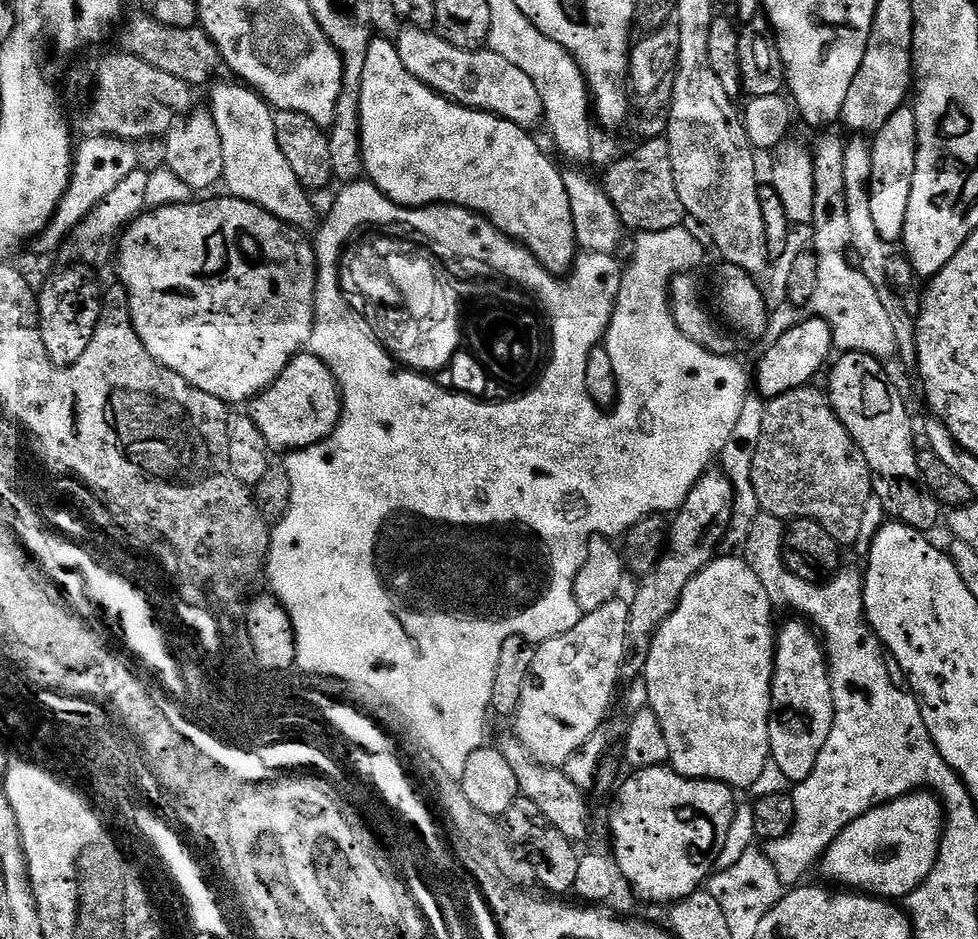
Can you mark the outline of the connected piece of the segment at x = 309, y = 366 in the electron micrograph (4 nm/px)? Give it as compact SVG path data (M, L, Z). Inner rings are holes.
M304 350L301 356L296 356L280 373L276 379L269 383L269 390L274 390L274 398L264 398L264 391L261 390L252 397L250 401L250 419L256 425L257 430L262 434L269 449L288 448L287 450L303 450L311 448L314 444L319 444L329 432L336 426L336 421L340 419L340 409L342 401L340 390L336 387L336 380L332 377L328 367L319 358L312 355L311 351Z

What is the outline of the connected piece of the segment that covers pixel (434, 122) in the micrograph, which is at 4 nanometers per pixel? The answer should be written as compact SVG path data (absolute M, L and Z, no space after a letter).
M374 38L370 42L366 54L366 66L362 66L362 82L360 83L360 157L364 159L364 172L367 179L401 208L424 208L433 204L449 204L466 208L469 213L477 216L487 217L489 223L498 231L504 233L508 238L515 238L519 241L531 253L541 269L545 268L548 272L563 272L564 274L572 268L573 261L578 255L570 198L566 194L562 172L552 165L551 158L544 156L543 150L528 136L531 135L525 129L519 128L512 120L505 120L503 116L496 116L492 112L482 112L479 108L456 104L448 97L440 95L437 89L428 88L422 82L418 82L418 78L414 78L414 74L410 74L406 70L406 66L402 66L402 58L398 58L398 50L391 39Z

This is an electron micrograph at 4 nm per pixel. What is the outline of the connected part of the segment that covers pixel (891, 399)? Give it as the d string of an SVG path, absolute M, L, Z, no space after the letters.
M845 351L835 360L831 365L832 373L828 376L826 395L836 411L836 417L855 438L873 477L885 476L892 484L910 483L911 472L914 472L910 454L908 458L908 451L912 448L912 420L908 417L908 408L899 390L892 388L884 373L885 365L864 352Z

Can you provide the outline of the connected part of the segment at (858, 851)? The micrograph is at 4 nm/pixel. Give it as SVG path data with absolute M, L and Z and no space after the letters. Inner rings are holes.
M920 790L863 812L858 819L845 824L824 849L818 860L821 870L845 889L879 893L879 888L886 887L904 868L904 855L908 852L908 824L928 824L928 852L932 858L939 857L946 816L940 813L940 804L935 798L931 791Z

